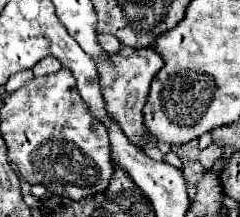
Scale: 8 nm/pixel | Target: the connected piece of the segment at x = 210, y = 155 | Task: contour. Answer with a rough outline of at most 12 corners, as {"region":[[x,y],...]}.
{"region":[[217,144],[201,150],[199,162],[205,170],[223,156],[223,148]]}

